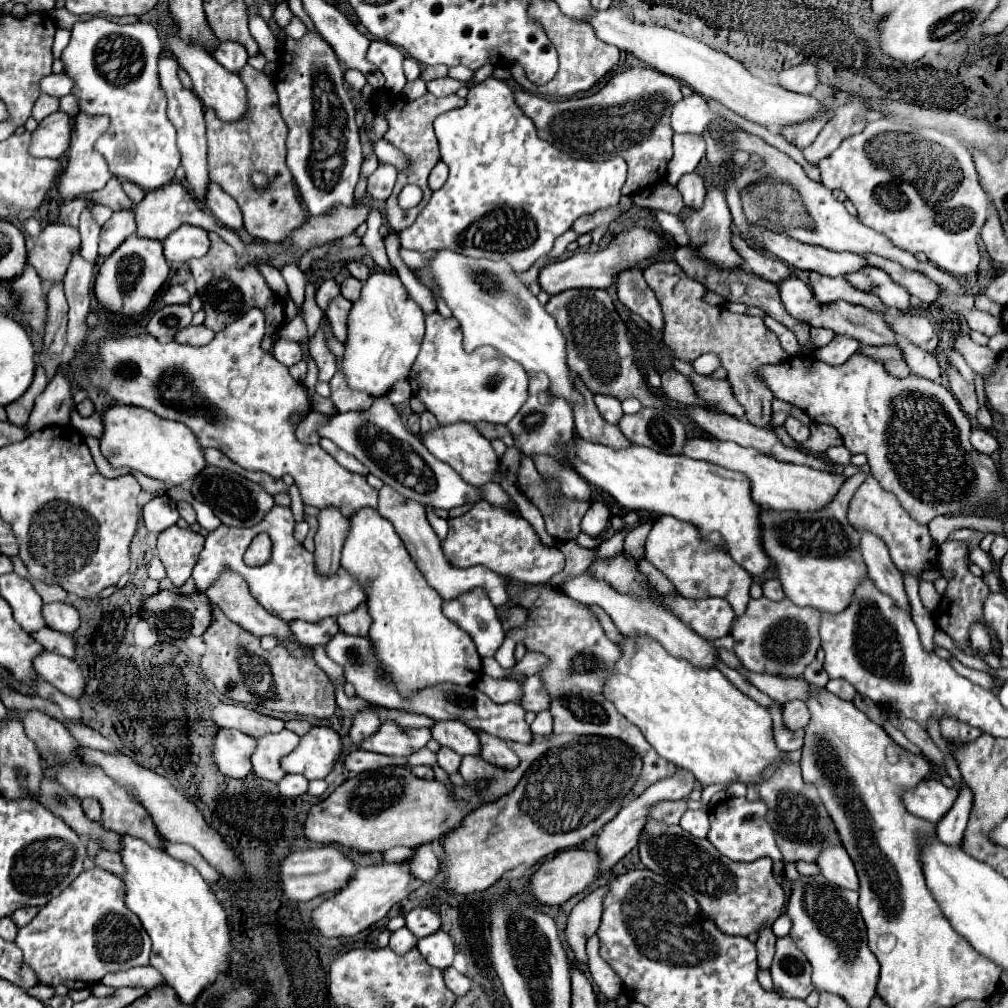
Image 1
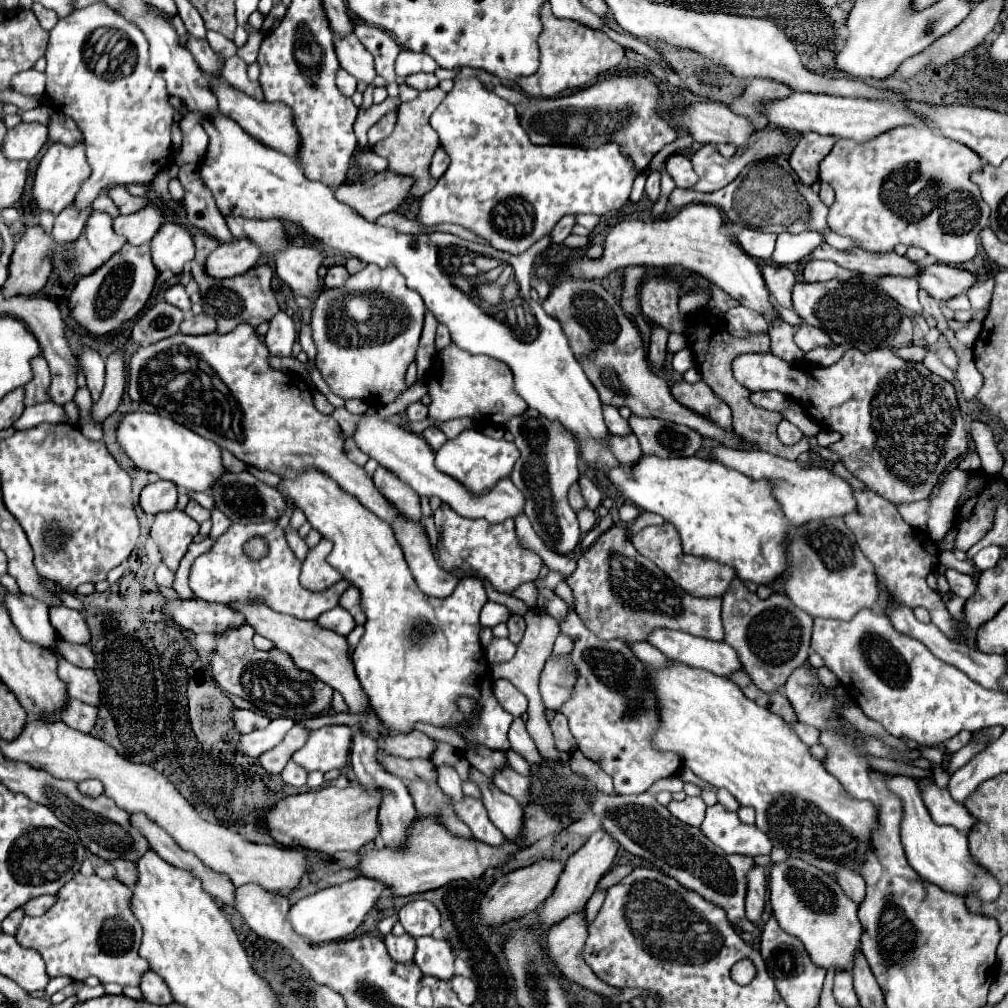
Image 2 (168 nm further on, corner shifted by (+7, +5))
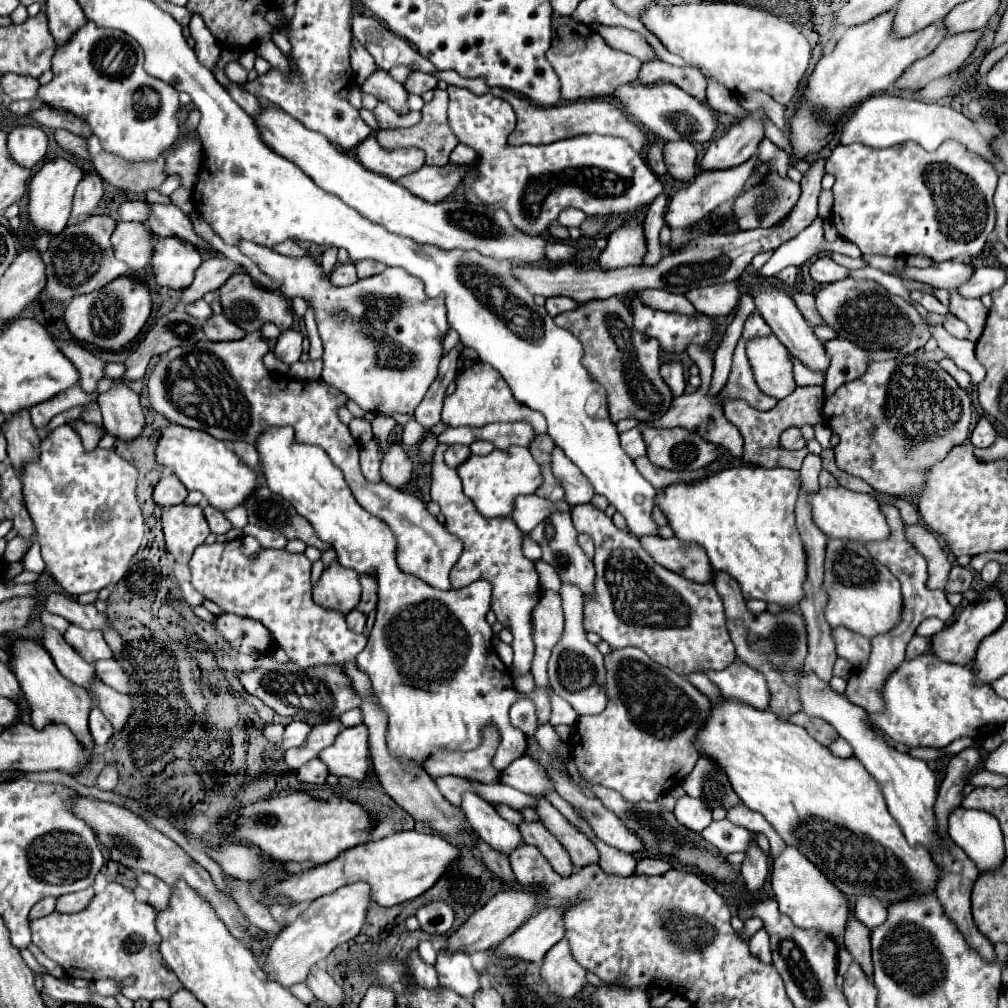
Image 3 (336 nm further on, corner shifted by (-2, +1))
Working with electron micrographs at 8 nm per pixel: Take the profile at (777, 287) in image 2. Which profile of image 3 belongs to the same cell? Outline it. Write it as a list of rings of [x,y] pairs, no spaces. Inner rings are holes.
[[[795,292],[793,294],[793,300],[799,308],[799,312],[803,314],[803,318],[811,324],[811,326],[817,326],[817,324],[823,324],[823,318],[817,314],[817,308],[815,308],[815,298],[811,294],[801,294],[801,292]]]

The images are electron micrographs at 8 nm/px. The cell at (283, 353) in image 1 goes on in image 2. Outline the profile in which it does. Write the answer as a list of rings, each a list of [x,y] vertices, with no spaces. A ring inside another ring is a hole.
[[[280,310],[270,320],[270,330],[268,330],[264,342],[272,356],[290,356],[294,340],[296,340],[296,326],[294,326],[292,318],[284,310]]]

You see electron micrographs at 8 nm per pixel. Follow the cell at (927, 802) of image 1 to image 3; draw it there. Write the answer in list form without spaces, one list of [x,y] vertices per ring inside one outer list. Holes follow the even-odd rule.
[[[957,808],[949,816],[949,836],[959,848],[963,848],[963,852],[973,860],[973,864],[977,866],[979,872],[993,872],[1005,862],[1003,834],[1001,834],[997,818],[993,814],[989,814],[989,812]]]

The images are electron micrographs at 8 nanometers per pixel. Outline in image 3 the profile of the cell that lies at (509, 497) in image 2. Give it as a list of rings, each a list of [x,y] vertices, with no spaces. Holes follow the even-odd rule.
[[[537,494],[531,496],[519,496],[515,500],[515,510],[511,514],[511,518],[515,520],[515,524],[519,526],[521,532],[529,534],[539,522],[543,522],[545,518],[549,518],[549,514],[553,510],[573,510],[571,504],[567,502],[551,502],[547,498],[541,498]]]

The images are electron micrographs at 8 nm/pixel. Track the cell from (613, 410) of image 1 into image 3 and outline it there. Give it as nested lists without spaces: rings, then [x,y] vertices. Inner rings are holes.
[[[633,428],[633,430],[627,430],[621,434],[621,446],[623,450],[629,454],[629,458],[639,458],[639,456],[645,456],[645,442],[643,442],[643,436],[641,436],[641,430],[639,428]]]

